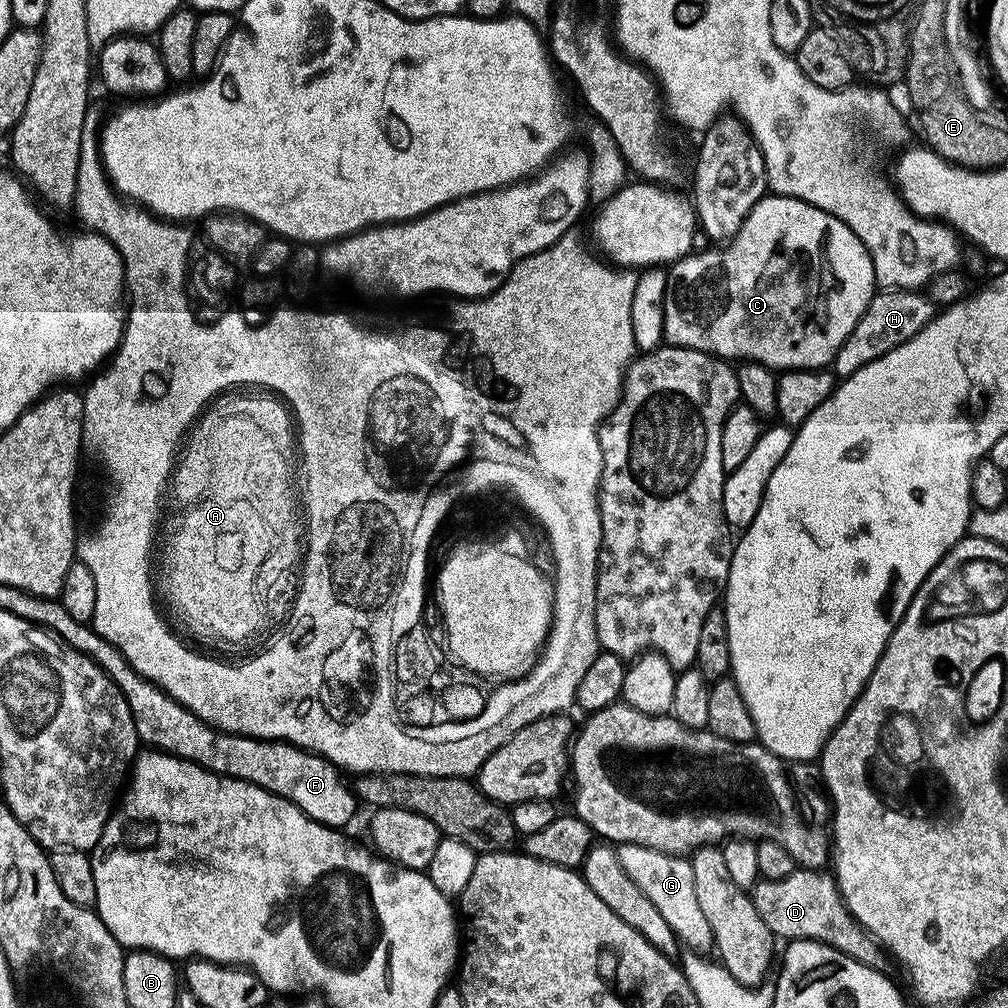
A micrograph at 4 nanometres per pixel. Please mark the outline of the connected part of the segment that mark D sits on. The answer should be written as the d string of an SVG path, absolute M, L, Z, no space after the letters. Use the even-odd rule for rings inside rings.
M797 870L785 880L761 879L751 889L752 902L762 922L780 942L793 940L816 940L844 952L847 956L859 957L864 948L866 933L848 913L844 901L840 899L840 888L831 875L820 870Z

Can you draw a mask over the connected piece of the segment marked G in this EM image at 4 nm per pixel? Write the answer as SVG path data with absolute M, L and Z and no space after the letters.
M625 844L619 849L620 861L634 878L634 882L658 906L658 914L666 918L666 922L671 926L677 937L685 945L692 948L713 947L712 931L710 922L706 922L706 917L702 914L702 906L698 906L698 890L694 890L694 870L691 859L684 856L670 856L667 852L659 852L654 848L643 848L637 844Z

